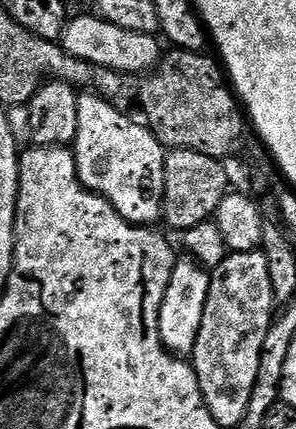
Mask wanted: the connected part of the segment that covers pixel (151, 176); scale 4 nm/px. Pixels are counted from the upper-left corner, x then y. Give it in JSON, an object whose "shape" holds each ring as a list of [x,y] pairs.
{"shape":[[[81,94],[77,97],[78,106],[78,120],[79,130],[75,134],[73,143],[71,145],[71,151],[75,162],[77,163],[77,176],[81,179],[81,184],[88,192],[93,192],[97,196],[102,196],[107,203],[125,219],[128,224],[139,224],[142,226],[153,226],[156,225],[156,220],[162,219],[163,213],[161,211],[161,203],[165,197],[165,157],[167,155],[166,149],[162,148],[159,141],[155,139],[152,134],[152,130],[148,128],[144,123],[136,124],[135,121],[130,117],[131,115],[124,112],[120,112],[115,106],[111,106],[103,97],[96,94]]]}

